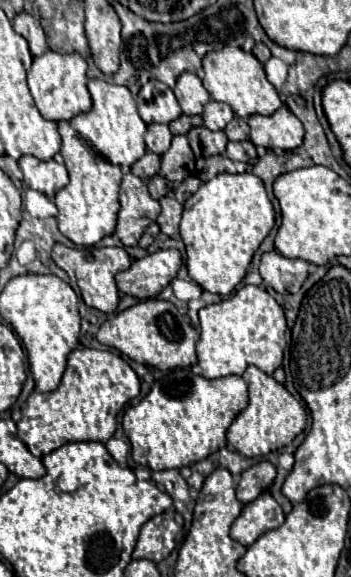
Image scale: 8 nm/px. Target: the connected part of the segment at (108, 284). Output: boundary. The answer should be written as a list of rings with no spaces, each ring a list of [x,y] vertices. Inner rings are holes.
[[[56,244],[52,248],[52,260],[60,268],[74,270],[76,284],[80,288],[80,294],[82,294],[82,300],[86,302],[86,306],[96,308],[96,310],[106,312],[106,314],[112,314],[116,310],[120,294],[118,294],[114,276],[116,276],[116,272],[126,270],[132,262],[124,248],[68,248],[64,244]]]

